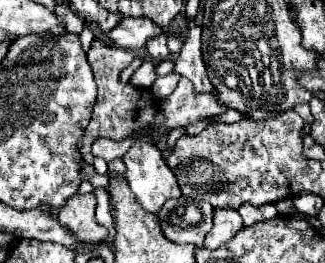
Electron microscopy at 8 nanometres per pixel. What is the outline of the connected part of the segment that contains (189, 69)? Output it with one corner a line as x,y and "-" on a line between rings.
194,19
188,21
188,37
184,39
184,47
176,57
174,73
192,81
198,93
210,93
210,79
206,77
206,67
202,61
202,47
200,47
200,25

